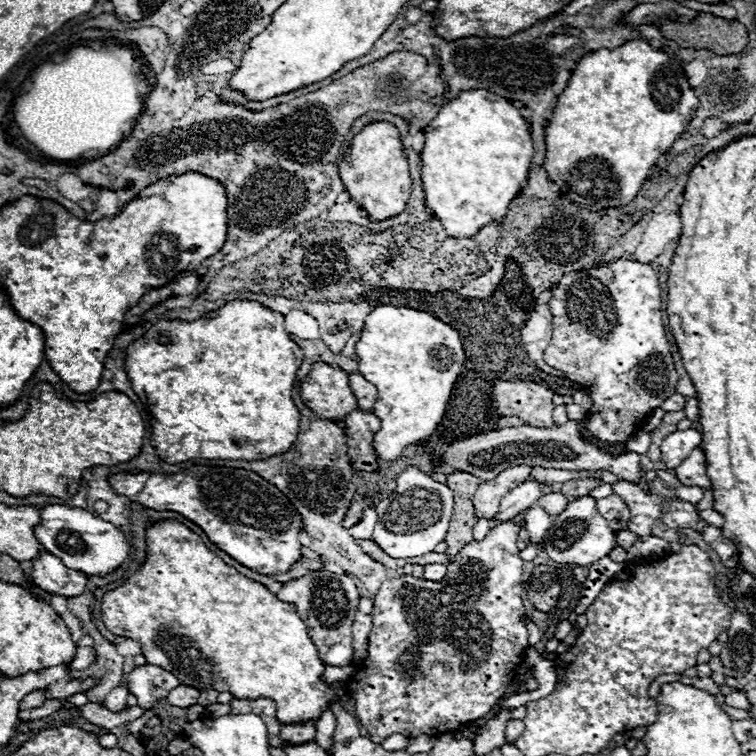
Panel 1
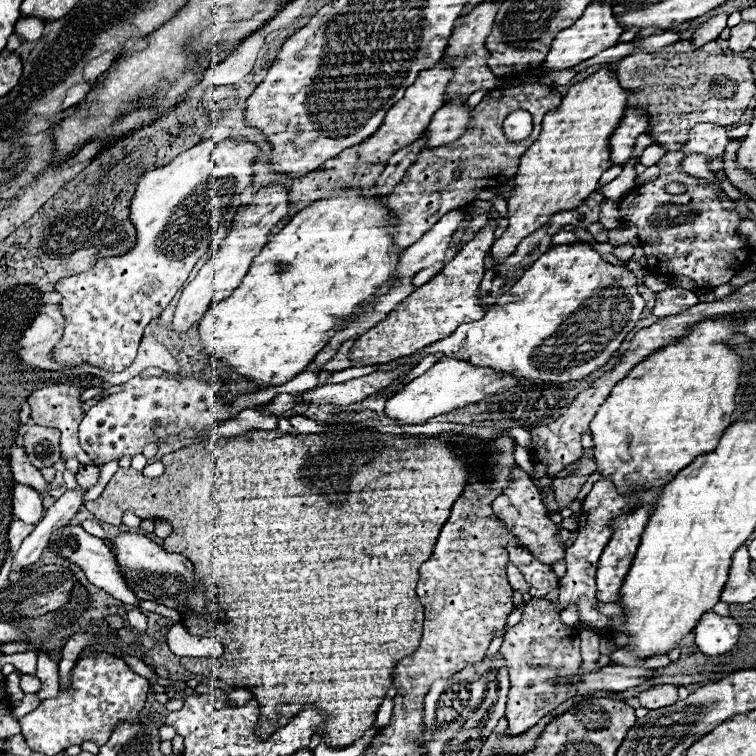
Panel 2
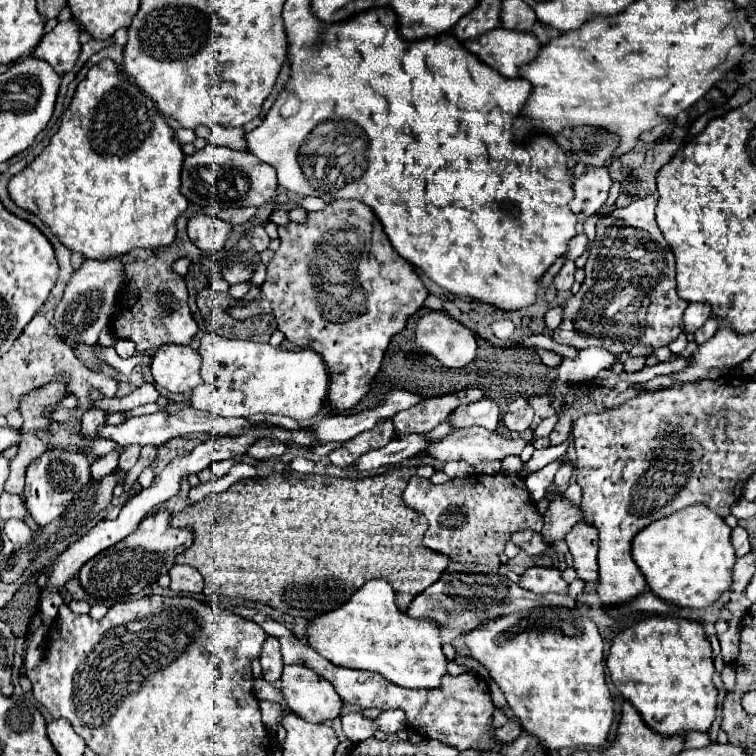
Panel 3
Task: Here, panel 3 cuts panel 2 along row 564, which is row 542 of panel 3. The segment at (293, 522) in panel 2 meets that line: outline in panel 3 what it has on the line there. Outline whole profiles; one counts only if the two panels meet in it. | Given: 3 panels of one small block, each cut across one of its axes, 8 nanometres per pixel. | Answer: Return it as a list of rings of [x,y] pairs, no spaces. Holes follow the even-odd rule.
[[[270,474],[268,478],[248,478],[248,480],[240,480],[236,484],[232,484],[226,492],[220,494],[210,494],[204,500],[190,504],[188,508],[184,508],[178,516],[172,518],[174,526],[188,526],[194,530],[194,544],[184,550],[178,558],[176,564],[188,564],[192,568],[196,568],[202,576],[204,576],[204,592],[206,596],[210,594],[222,594],[222,596],[238,596],[244,600],[254,600],[272,608],[278,608],[284,614],[290,616],[300,616],[300,618],[314,618],[320,614],[326,614],[338,606],[342,606],[344,602],[350,600],[350,596],[364,586],[368,580],[372,578],[382,578],[390,584],[394,584],[394,594],[396,594],[396,606],[404,612],[408,608],[408,604],[430,584],[434,584],[442,570],[446,570],[446,564],[450,564],[450,560],[438,552],[428,550],[426,546],[422,546],[422,536],[424,530],[428,528],[428,522],[422,514],[410,510],[404,500],[402,500],[402,492],[406,488],[406,476],[398,476],[398,474],[380,474],[380,476],[370,476],[364,480],[348,480],[348,478],[330,478],[330,476],[282,476],[282,474]]]

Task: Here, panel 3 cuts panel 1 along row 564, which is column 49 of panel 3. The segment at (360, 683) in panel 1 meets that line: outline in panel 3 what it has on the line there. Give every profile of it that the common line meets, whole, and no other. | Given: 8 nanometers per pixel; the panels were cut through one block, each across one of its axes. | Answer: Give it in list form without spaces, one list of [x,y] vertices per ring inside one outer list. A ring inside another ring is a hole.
[[[48,448],[40,458],[36,458],[26,470],[26,488],[24,488],[24,502],[30,510],[32,518],[44,526],[58,518],[66,506],[72,502],[72,496],[80,492],[90,480],[90,458],[78,450],[60,450]]]

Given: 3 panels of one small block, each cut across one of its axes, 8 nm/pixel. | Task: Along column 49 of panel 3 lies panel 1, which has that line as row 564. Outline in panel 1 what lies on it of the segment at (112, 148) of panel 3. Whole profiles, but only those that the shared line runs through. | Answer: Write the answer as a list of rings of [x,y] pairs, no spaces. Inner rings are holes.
[[[176,520],[158,522],[146,532],[148,558],[144,566],[120,588],[102,598],[102,622],[124,638],[142,644],[148,664],[170,670],[182,684],[198,690],[230,692],[234,698],[270,698],[278,704],[276,718],[282,724],[318,722],[336,698],[330,684],[322,680],[324,662],[318,656],[308,628],[292,604],[278,600],[266,586],[244,578],[240,572],[214,556],[198,534]]]

